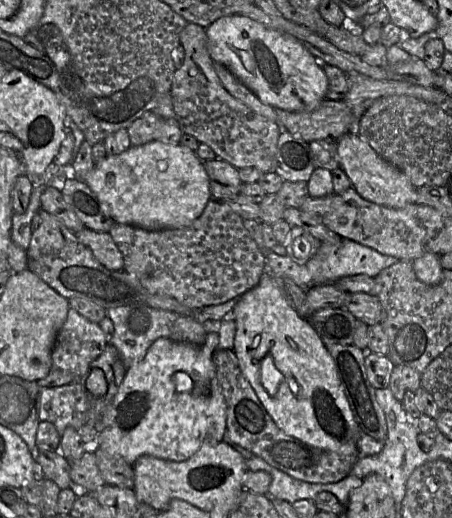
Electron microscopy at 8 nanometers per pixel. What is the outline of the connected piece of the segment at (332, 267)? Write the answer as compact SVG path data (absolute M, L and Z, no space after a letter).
M343 238L340 242L329 243L322 242L316 254L305 264L297 264L288 255L284 245L277 243L269 249L266 248L266 271L271 272L277 278L289 278L294 281L303 290L309 290L312 287L334 283L343 276L365 274L375 277L383 269L396 263L396 257L385 255L377 250L360 244L351 239Z

